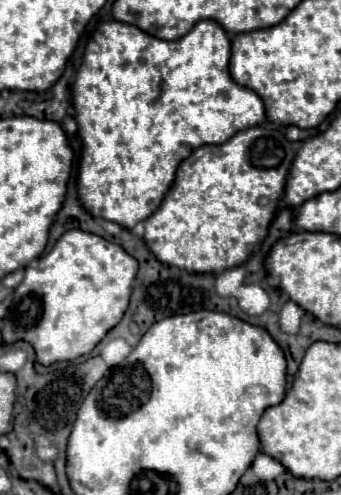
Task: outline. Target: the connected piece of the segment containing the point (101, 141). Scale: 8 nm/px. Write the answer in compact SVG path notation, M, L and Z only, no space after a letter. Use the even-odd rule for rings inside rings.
M107 21L101 23L95 31L95 35L91 37L91 41L85 47L85 55L81 61L81 67L75 75L75 81L71 85L71 103L75 109L75 121L77 121L77 133L81 137L83 149L81 149L81 159L79 159L79 181L77 181L77 193L79 193L79 201L83 203L85 211L89 215L93 215L95 219L105 219L105 221L113 221L125 229L133 229L139 221L145 221L151 213L157 211L157 207L161 205L165 193L169 191L173 179L175 179L175 171L177 165L189 157L189 153L201 145L217 145L217 143L225 143L229 141L237 131L253 127L253 125L261 125L267 121L265 117L265 109L263 109L263 101L257 97L257 93L253 93L251 89L245 89L241 85L237 85L231 75L229 75L229 55L231 55L231 41L227 37L227 33L223 31L221 25L217 25L215 21L199 21L185 37L175 39L175 41L163 41L157 37L151 37L149 33L129 25L129 23L119 23L119 21Z

